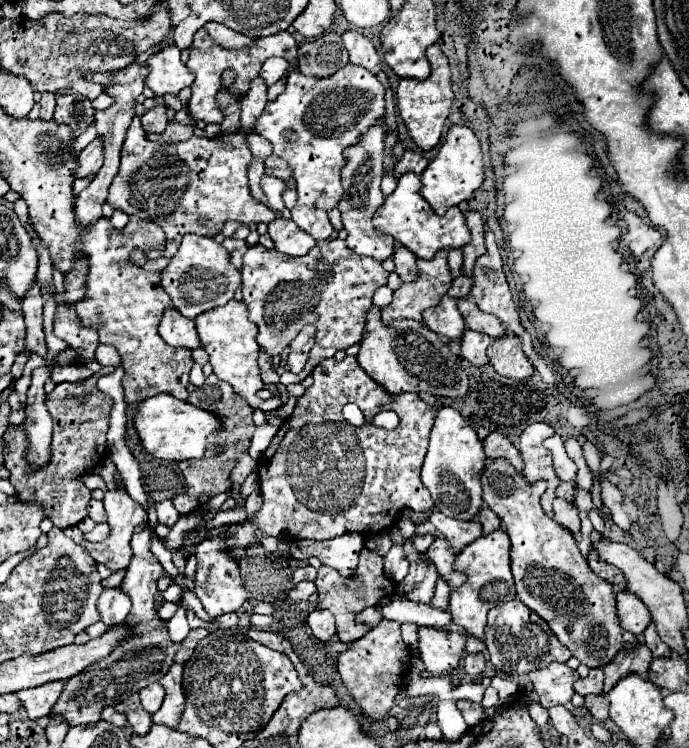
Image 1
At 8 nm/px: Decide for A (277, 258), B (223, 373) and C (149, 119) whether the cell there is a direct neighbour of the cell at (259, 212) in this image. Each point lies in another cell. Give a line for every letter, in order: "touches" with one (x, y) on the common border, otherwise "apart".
A: apart
B: apart
C: touches (141, 125)

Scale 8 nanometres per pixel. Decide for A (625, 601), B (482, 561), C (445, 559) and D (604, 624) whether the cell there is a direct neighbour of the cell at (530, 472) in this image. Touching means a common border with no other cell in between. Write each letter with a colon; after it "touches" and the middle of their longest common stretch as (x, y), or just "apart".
A: apart
B: apart
C: apart
D: touches (540, 495)

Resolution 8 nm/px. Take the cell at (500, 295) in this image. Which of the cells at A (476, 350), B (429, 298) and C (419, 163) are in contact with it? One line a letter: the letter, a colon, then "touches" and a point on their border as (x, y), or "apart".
A: apart
B: apart
C: apart

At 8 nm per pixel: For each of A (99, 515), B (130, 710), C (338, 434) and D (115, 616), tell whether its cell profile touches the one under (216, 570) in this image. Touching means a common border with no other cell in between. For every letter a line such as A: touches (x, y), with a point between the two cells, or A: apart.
A: apart
B: apart
C: touches (214, 536)
D: apart

